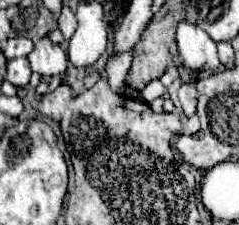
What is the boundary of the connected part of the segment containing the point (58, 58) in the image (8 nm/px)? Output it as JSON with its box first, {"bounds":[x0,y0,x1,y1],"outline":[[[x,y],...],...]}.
{"bounds":[29,37,67,77],"outline":[[[49,37],[39,39],[35,43],[35,49],[29,53],[29,63],[31,69],[43,77],[53,77],[53,75],[63,75],[67,67],[67,55],[65,51],[55,45]]]}

